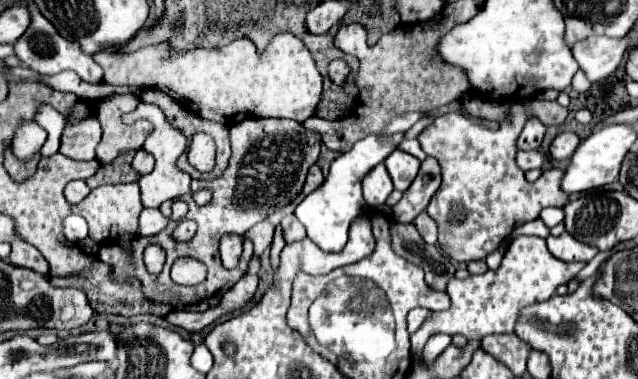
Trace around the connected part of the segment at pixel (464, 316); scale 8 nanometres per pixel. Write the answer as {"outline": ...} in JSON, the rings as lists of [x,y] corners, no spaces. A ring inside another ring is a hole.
{"outline":[[[516,237],[506,249],[502,263],[496,271],[486,271],[482,275],[470,275],[468,279],[450,279],[446,293],[450,297],[450,307],[444,311],[432,311],[422,327],[412,335],[412,357],[420,361],[422,349],[430,335],[448,333],[464,335],[466,339],[482,339],[490,333],[512,333],[518,309],[536,303],[540,299],[550,299],[558,285],[568,283],[586,263],[564,263],[558,261],[540,237]]]}

